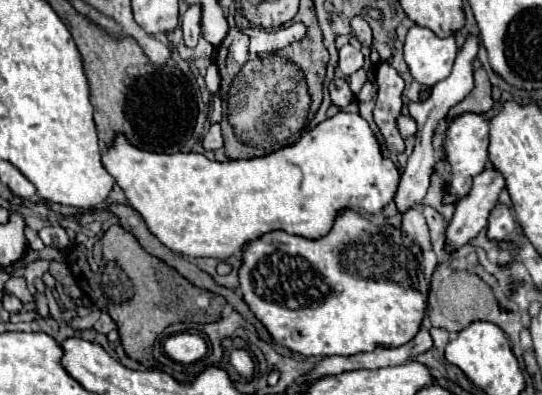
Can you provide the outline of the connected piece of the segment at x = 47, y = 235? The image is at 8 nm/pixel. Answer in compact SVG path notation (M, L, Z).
M48 225L42 231L38 231L38 235L44 241L44 245L52 245L58 249L66 249L70 243L70 237L66 235L66 231L60 225Z

